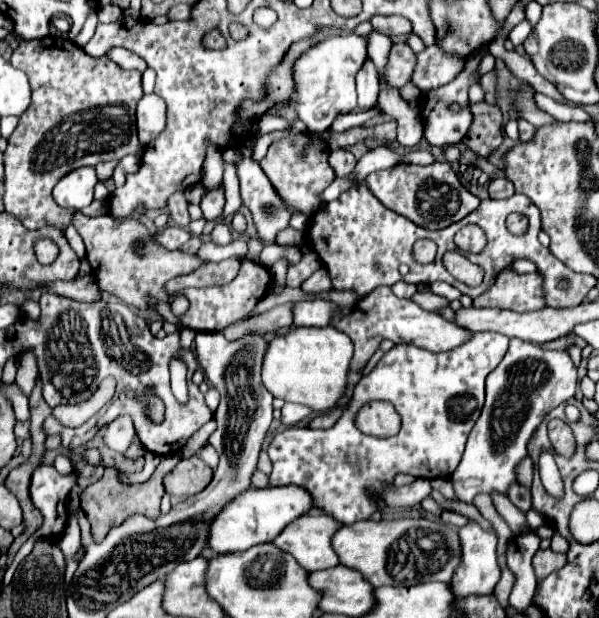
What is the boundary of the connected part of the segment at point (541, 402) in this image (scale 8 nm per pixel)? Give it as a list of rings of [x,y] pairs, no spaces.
[[[511,338],[509,340],[509,350],[505,354],[505,358],[501,360],[501,364],[487,376],[487,400],[483,406],[483,412],[477,420],[477,424],[473,426],[469,440],[467,440],[467,448],[465,454],[457,466],[457,470],[451,474],[451,484],[455,490],[455,498],[459,502],[467,502],[473,504],[477,494],[505,494],[511,488],[511,484],[517,482],[517,466],[521,464],[521,460],[527,458],[527,444],[533,436],[533,432],[539,428],[539,422],[543,422],[543,418],[557,408],[559,404],[567,402],[565,400],[565,390],[569,390],[569,354],[561,352],[561,350],[543,350],[539,344],[531,344],[531,342],[523,342],[519,338]]]

